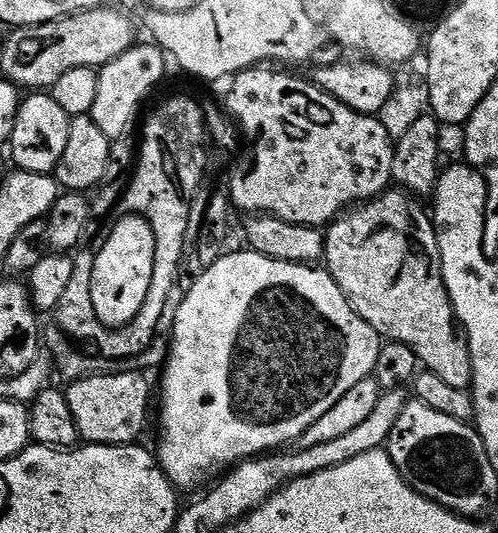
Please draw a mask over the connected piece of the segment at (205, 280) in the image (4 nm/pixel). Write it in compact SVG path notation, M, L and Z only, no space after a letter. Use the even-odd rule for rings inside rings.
M253 251L246 253L227 252L219 258L214 266L205 269L202 277L186 293L183 301L177 302L177 313L172 317L174 322L174 342L169 342L169 357L164 364L162 377L162 438L158 441L156 456L171 485L179 491L194 489L197 485L209 486L215 479L221 478L231 467L251 460L271 451L281 450L289 441L297 442L327 411L332 411L356 383L367 380L373 374L378 356L383 347L377 331L350 306L344 291L332 279L325 268L314 265L297 265L287 261L277 261Z

